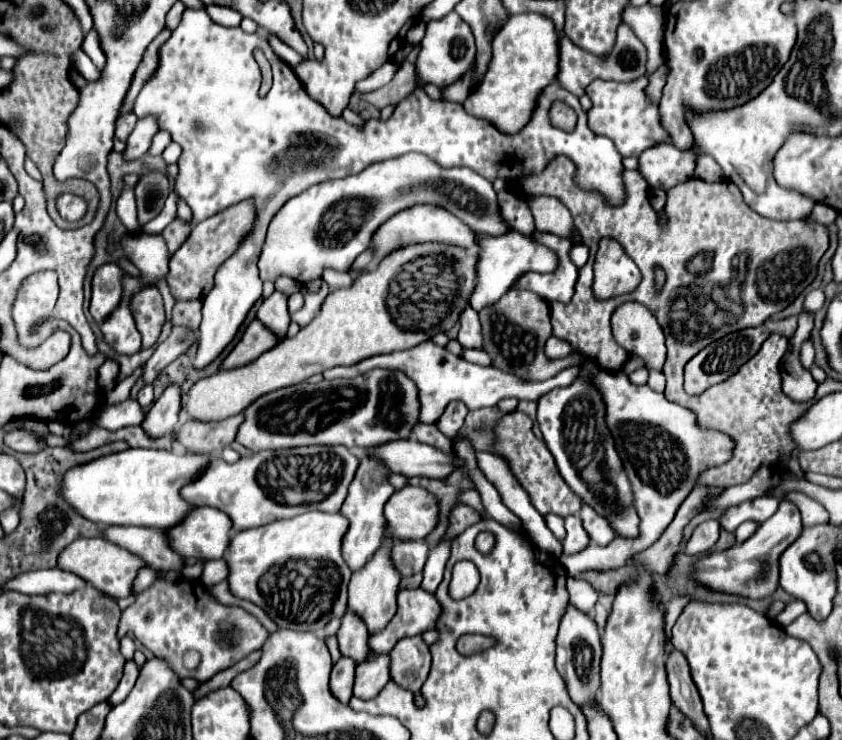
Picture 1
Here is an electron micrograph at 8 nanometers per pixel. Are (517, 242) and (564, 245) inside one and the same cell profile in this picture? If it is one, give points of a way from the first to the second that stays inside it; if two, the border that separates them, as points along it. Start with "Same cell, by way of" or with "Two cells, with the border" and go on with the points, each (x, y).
Two cells, with the border (514, 288), (515, 283), (524, 274), (530, 272), (554, 273), (559, 266), (557, 253), (548, 245), (543, 245), (543, 243), (537, 241), (534, 234)

